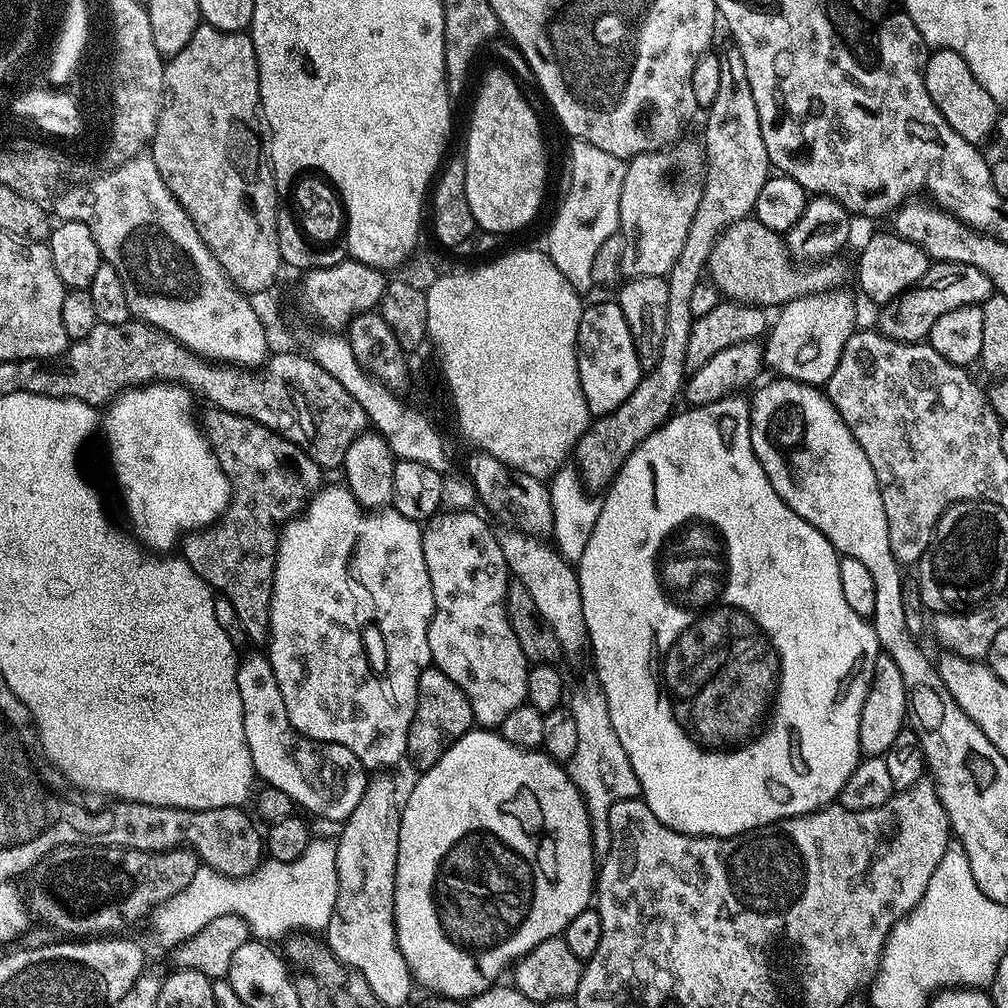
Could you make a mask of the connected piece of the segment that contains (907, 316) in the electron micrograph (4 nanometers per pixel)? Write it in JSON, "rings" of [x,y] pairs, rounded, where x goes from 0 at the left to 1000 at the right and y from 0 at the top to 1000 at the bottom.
{"rings":[[[937,260],[932,266],[937,274],[948,270],[948,278],[942,279],[941,282],[929,282],[926,286],[910,284],[896,290],[894,294],[888,294],[882,302],[872,307],[872,328],[882,333],[884,337],[890,337],[892,341],[912,341],[920,338],[923,323],[927,323],[927,319],[931,319],[935,312],[942,312],[942,308],[950,308],[954,304],[973,303],[986,292],[982,276],[977,270],[970,268],[970,264],[949,262],[945,266],[945,263]]]}

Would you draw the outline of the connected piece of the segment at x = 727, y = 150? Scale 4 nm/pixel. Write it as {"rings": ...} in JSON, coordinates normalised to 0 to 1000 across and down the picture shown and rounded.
{"rings":[[[733,50],[725,51],[713,53],[716,70],[712,94],[700,107],[702,120],[698,123],[698,155],[702,158],[702,172],[697,172],[696,175],[692,208],[688,212],[688,220],[685,220],[685,232],[681,232],[677,252],[673,252],[661,275],[663,299],[657,355],[653,355],[653,363],[642,366],[636,372],[629,391],[625,391],[625,395],[621,395],[621,399],[617,399],[611,409],[590,414],[572,438],[569,458],[576,475],[585,482],[599,482],[608,476],[622,452],[668,412],[672,404],[671,396],[676,396],[681,378],[681,342],[685,339],[688,316],[685,312],[685,296],[688,284],[692,284],[692,280],[699,273],[704,248],[708,248],[718,229],[733,218],[741,218],[747,213],[752,191],[764,174],[760,141],[756,141],[752,105],[748,105],[744,77],[740,77],[740,62],[736,62]]]}

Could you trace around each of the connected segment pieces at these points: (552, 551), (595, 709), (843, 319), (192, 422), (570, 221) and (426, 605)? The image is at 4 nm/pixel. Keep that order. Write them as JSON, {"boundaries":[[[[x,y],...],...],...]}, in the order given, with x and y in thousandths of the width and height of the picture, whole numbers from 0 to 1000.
{"boundaries":[[[[515,526],[507,527],[497,527],[495,529],[498,554],[502,554],[502,562],[505,568],[515,578],[520,579],[522,585],[526,585],[526,589],[529,591],[531,599],[534,600],[538,613],[544,618],[546,625],[550,625],[557,644],[561,648],[573,647],[578,642],[580,644],[580,641],[583,639],[583,626],[581,625],[581,613],[577,613],[577,589],[573,581],[570,563],[564,557],[561,556],[547,539],[539,540],[541,537],[537,533],[529,532]]],[[[583,665],[568,683],[566,680],[562,698],[569,708],[573,724],[573,741],[562,755],[563,770],[569,780],[573,780],[581,796],[589,843],[592,850],[598,851],[605,843],[605,804],[609,796],[630,794],[635,790],[633,768],[629,768],[629,760],[625,760],[625,752],[621,752],[621,744],[617,744],[617,736],[613,736],[613,728],[609,728],[609,716],[605,716],[605,700],[601,700],[601,688],[591,674],[590,666]]],[[[841,288],[817,290],[777,303],[774,314],[765,318],[757,338],[757,360],[766,364],[771,374],[791,377],[794,381],[820,382],[827,363],[846,329],[850,328],[849,302]]],[[[152,379],[118,390],[101,409],[103,440],[107,443],[107,456],[111,459],[119,492],[123,495],[123,508],[132,528],[130,531],[144,545],[152,544],[155,550],[170,549],[167,547],[175,539],[176,543],[184,530],[213,521],[230,497],[230,479],[210,449],[199,418],[198,421],[194,418],[193,400],[195,398],[183,382]]],[[[568,138],[563,147],[563,188],[560,190],[560,199],[548,218],[548,227],[544,230],[544,243],[542,249],[544,255],[558,268],[558,276],[569,284],[569,288],[576,292],[582,292],[589,286],[587,280],[587,265],[589,264],[589,252],[601,236],[612,233],[615,225],[615,197],[617,196],[617,181],[621,181],[622,162],[609,153],[601,153],[601,149],[593,149],[593,145],[585,145],[585,141]]],[[[344,482],[320,483],[306,501],[304,509],[283,519],[278,530],[270,578],[266,618],[268,634],[264,639],[264,650],[270,659],[276,685],[280,685],[280,696],[284,696],[284,708],[293,726],[297,726],[307,734],[343,740],[343,744],[347,744],[347,748],[351,748],[355,756],[359,756],[362,764],[385,764],[381,762],[389,762],[397,753],[399,755],[402,753],[407,716],[411,712],[411,704],[415,696],[415,673],[419,673],[419,665],[423,665],[429,659],[425,622],[433,607],[433,598],[431,585],[427,581],[427,569],[423,565],[423,550],[419,550],[420,533],[418,521],[414,517],[403,514],[391,506],[364,510]]]]}

